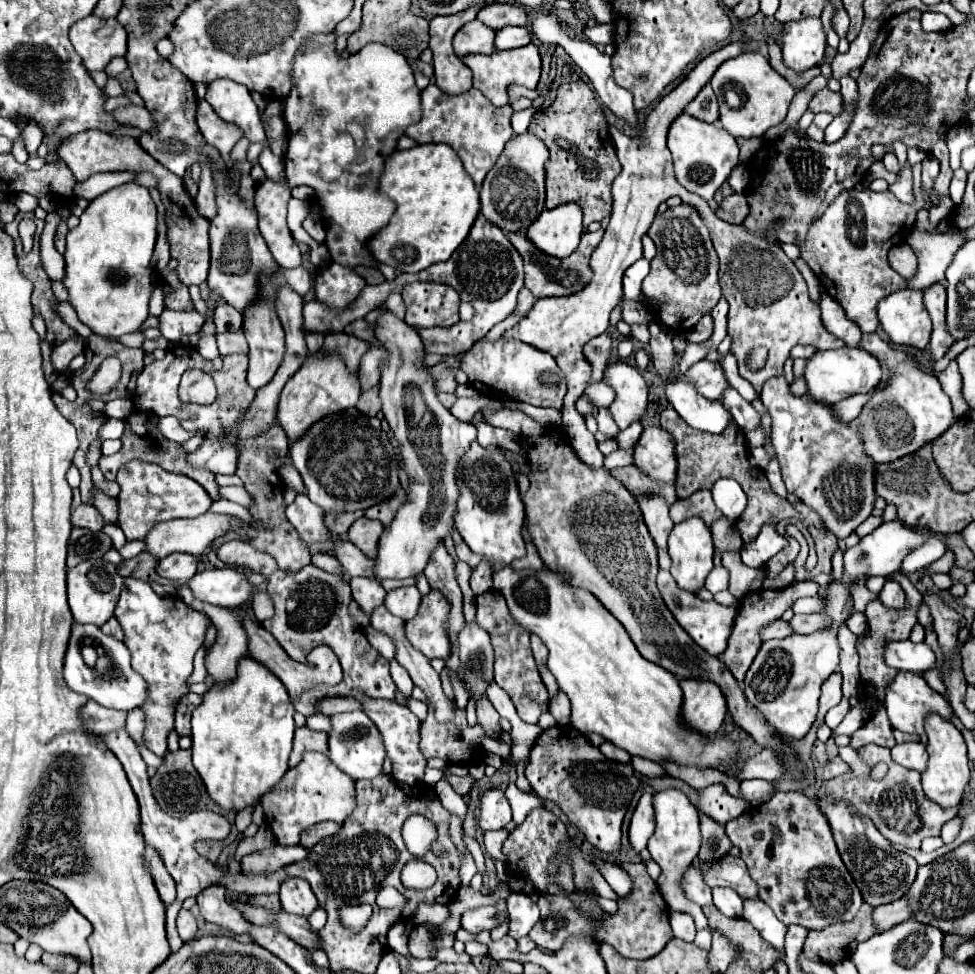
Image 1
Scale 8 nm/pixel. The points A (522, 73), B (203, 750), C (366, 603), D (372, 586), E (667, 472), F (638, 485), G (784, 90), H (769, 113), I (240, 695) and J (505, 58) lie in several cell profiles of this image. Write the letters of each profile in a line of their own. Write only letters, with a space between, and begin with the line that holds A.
A J
B I
C D
E
F
G H

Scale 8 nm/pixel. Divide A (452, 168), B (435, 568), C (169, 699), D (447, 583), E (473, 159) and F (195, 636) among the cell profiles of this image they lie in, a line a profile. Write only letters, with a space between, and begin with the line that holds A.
A
B D
C F
E

